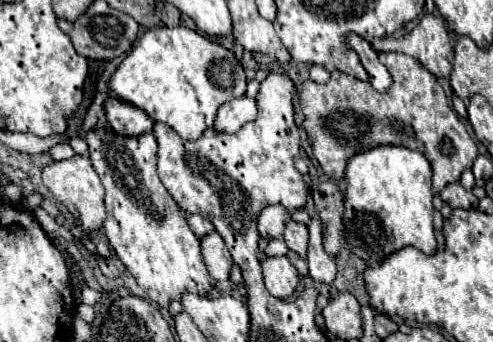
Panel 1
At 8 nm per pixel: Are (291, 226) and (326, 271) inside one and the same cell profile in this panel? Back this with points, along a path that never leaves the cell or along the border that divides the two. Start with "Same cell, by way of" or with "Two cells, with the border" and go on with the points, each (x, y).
Two cells, with the border (305, 258), (307, 257), (307, 248), (309, 245), (309, 231), (307, 226)

